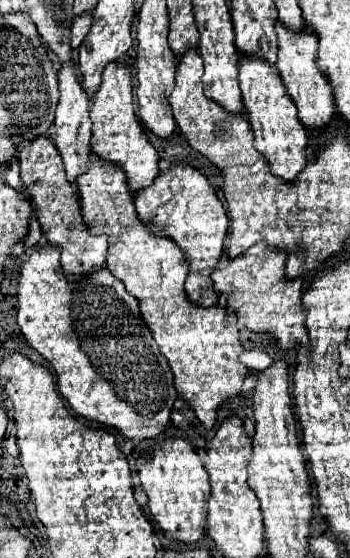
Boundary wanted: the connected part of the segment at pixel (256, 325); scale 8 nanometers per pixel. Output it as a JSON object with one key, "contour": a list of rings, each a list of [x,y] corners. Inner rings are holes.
{"contour":[[[266,240],[254,244],[248,248],[246,254],[236,256],[236,260],[230,260],[230,256],[222,256],[214,274],[214,290],[228,294],[228,312],[238,312],[246,316],[246,326],[252,332],[270,332],[274,342],[280,348],[292,348],[296,344],[308,344],[308,332],[304,326],[306,308],[302,306],[302,286],[304,278],[286,278],[284,266],[286,266],[288,254],[286,250],[270,248]]]}

